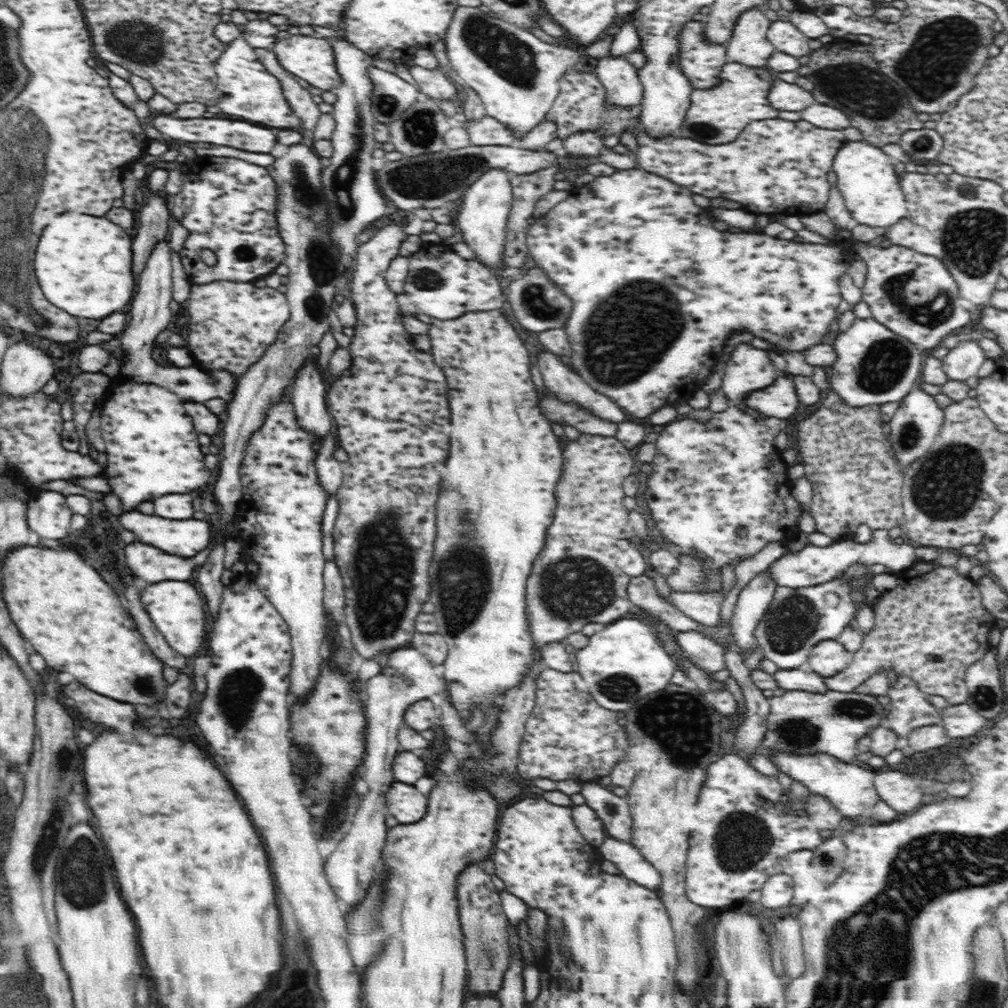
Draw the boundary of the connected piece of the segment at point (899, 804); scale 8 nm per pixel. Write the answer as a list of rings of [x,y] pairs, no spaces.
[[[882,772],[876,774],[874,778],[876,790],[880,800],[884,801],[896,812],[916,812],[922,806],[922,792],[916,786],[917,782],[912,776],[902,774],[902,772]]]

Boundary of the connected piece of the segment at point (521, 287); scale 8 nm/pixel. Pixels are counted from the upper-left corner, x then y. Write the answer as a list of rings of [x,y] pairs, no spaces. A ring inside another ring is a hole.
[[[536,266],[510,283],[505,299],[509,302],[516,320],[526,330],[539,334],[549,329],[566,329],[568,318],[572,316],[572,297],[568,297],[568,293],[564,293],[564,289],[560,289],[560,285],[556,285],[556,281],[552,281],[552,277],[548,277],[544,269]]]

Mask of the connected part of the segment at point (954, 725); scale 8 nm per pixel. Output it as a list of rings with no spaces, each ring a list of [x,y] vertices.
[[[967,702],[959,705],[948,705],[942,709],[943,727],[952,738],[966,738],[980,732],[986,722],[984,716],[974,710]]]

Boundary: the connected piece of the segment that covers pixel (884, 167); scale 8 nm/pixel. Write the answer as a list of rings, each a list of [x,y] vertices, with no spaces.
[[[866,139],[846,141],[834,160],[838,188],[846,200],[852,218],[879,231],[895,225],[904,216],[907,202],[900,186],[901,175],[884,149]]]

